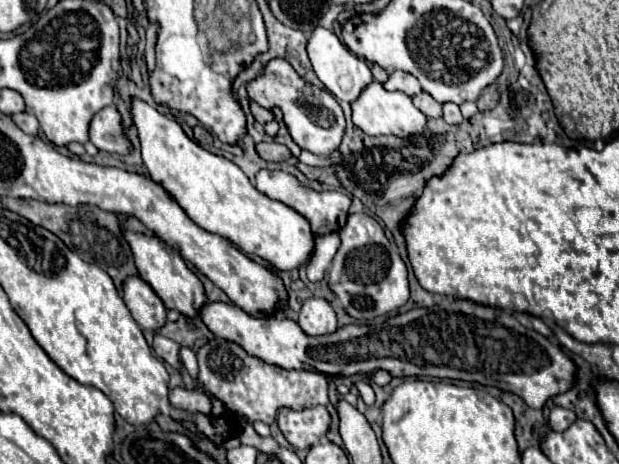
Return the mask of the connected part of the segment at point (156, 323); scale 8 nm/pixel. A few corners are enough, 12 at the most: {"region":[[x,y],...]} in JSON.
{"region":[[141,277],[123,283],[123,301],[139,327],[167,323],[163,301]]}

